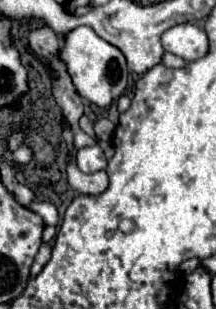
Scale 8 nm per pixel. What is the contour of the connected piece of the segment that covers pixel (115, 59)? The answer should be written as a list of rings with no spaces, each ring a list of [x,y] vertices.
[[[77,26],[65,34],[63,46],[59,48],[59,60],[65,64],[67,74],[71,76],[79,96],[97,106],[109,106],[113,100],[121,96],[121,92],[127,86],[129,70],[125,56],[121,54],[119,48],[99,38],[95,30],[89,26]]]

